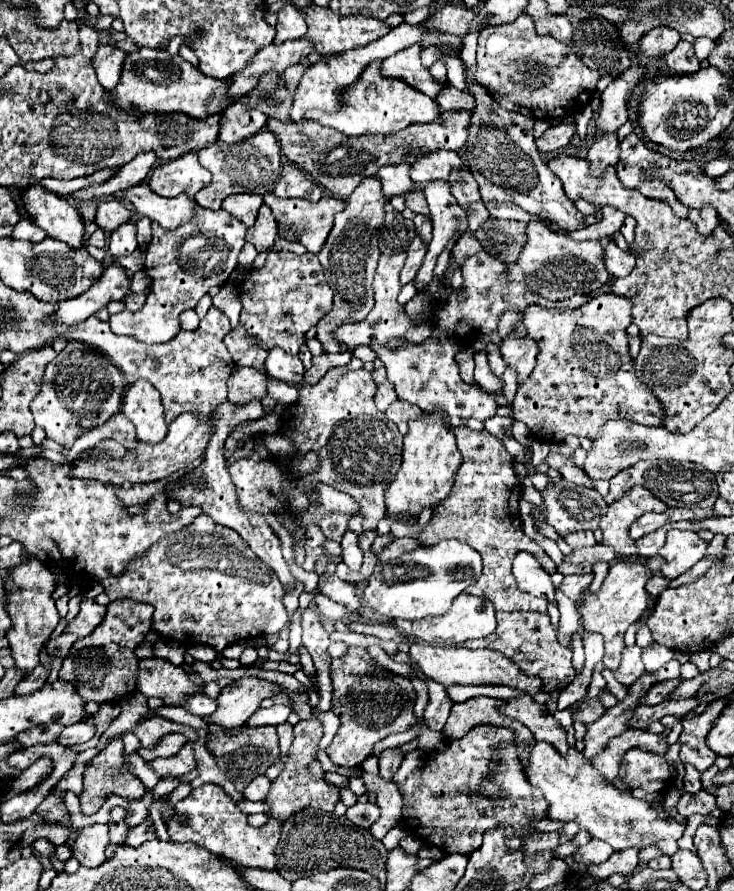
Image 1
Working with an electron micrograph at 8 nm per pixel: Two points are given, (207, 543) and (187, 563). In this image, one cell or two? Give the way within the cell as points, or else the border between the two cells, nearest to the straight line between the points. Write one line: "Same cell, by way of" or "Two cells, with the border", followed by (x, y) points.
Same cell, by way of (190, 564)

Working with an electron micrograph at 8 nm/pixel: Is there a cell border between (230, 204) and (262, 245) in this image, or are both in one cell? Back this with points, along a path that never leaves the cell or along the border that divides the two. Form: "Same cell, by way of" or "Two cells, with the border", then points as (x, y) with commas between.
Two cells, with the border (248, 230), (255, 224), (259, 209), (264, 204)

